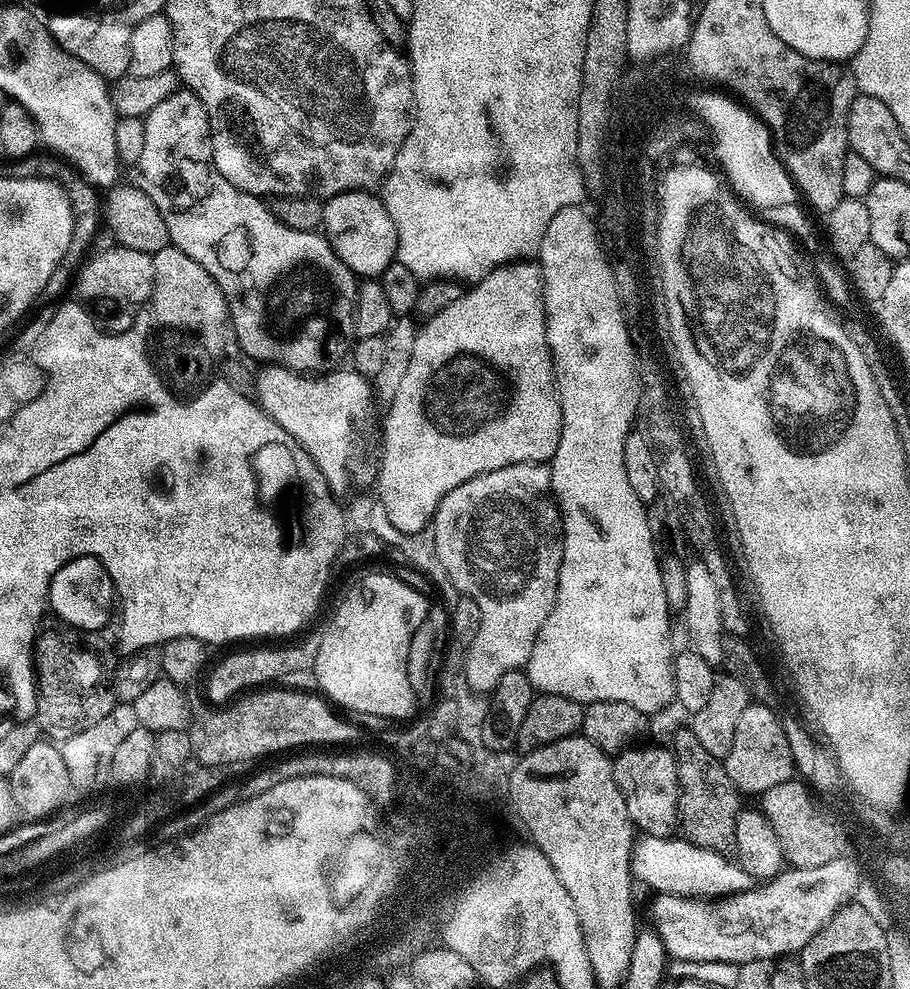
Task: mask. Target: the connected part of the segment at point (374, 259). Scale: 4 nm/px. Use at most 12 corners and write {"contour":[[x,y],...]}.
{"contour":[[375,191],[329,196],[322,232],[358,278],[380,278],[398,234]]}

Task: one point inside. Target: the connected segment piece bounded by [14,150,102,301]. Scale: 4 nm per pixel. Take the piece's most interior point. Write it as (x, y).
(86, 202)

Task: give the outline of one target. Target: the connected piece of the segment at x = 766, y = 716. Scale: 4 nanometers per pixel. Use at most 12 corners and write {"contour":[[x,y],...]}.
{"contour":[[750,702],[722,758],[740,793],[793,779],[775,707]]}

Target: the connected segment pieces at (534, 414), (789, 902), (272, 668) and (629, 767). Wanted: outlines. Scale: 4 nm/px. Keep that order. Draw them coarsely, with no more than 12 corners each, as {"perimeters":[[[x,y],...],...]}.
{"perimeters":[[[539,263],[419,325],[376,496],[406,533],[562,438]],[[851,860],[789,867],[710,908],[659,895],[675,960],[799,954],[849,897]],[[320,636],[293,648],[232,652],[211,665],[208,696],[224,706],[315,669]],[[667,747],[615,753],[614,780],[643,835],[680,822],[676,758]]]}

